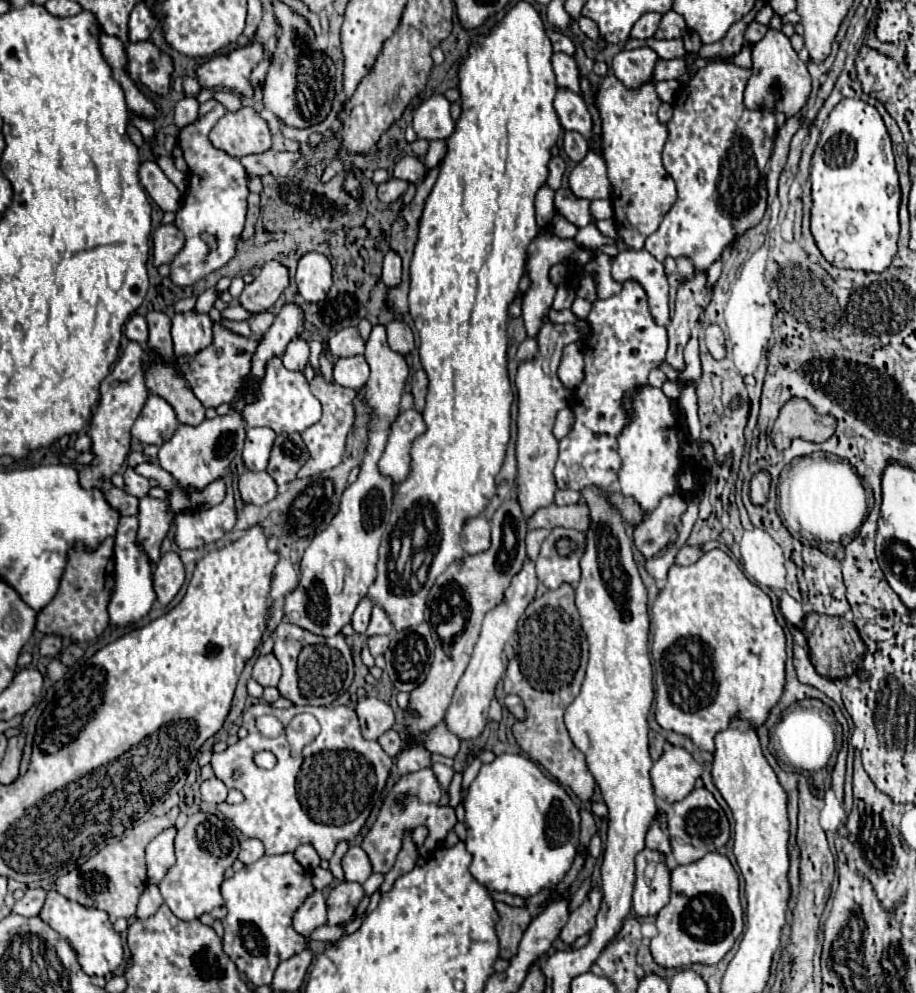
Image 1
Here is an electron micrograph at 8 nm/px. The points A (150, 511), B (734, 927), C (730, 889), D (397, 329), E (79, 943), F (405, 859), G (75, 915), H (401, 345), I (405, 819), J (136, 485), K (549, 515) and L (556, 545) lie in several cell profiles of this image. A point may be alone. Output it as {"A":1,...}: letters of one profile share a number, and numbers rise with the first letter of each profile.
{"A":1,"B":2,"C":2,"D":3,"E":4,"F":5,"G":4,"H":3,"I":6,"J":7,"K":8,"L":9}

